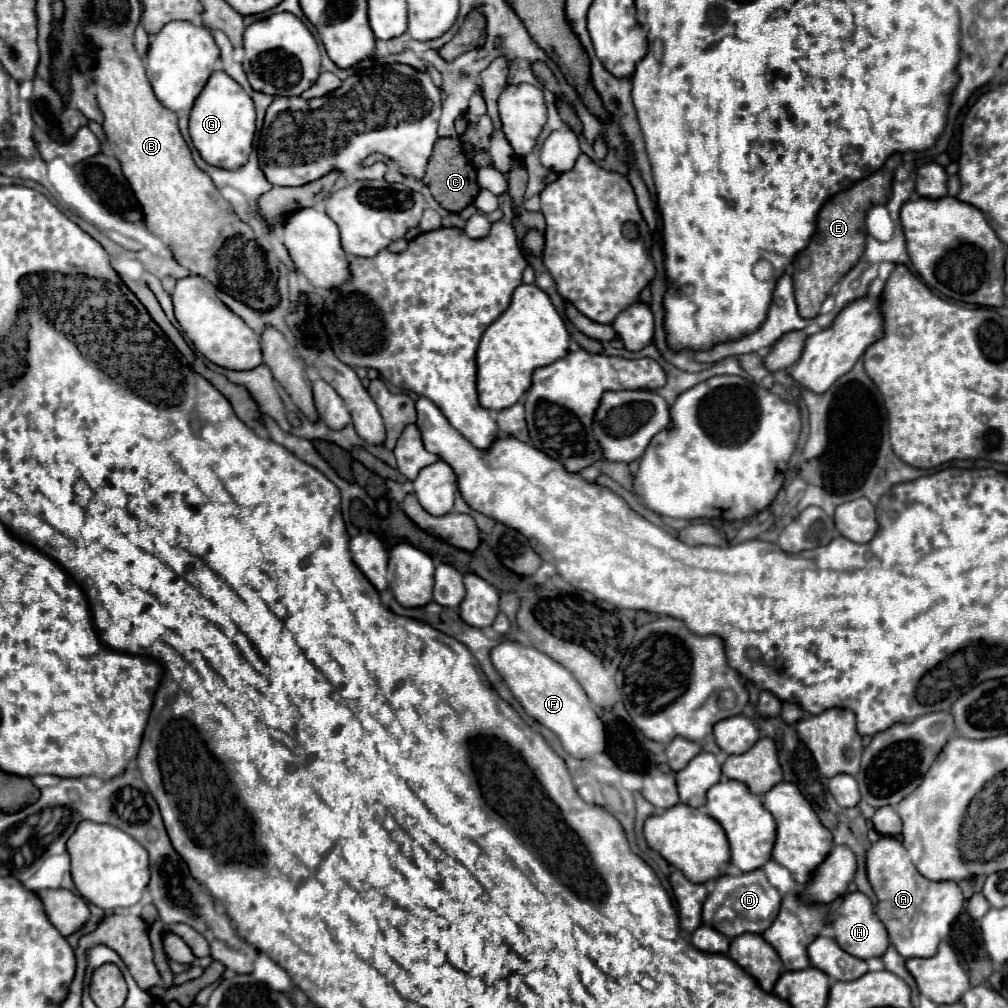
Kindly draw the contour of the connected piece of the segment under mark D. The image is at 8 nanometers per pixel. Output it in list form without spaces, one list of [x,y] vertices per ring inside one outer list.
[[[762,868],[740,874],[740,876],[722,876],[716,880],[716,888],[708,894],[702,910],[702,920],[706,926],[726,934],[728,938],[736,938],[740,934],[752,932],[762,934],[778,916],[780,910],[780,894],[768,882]]]

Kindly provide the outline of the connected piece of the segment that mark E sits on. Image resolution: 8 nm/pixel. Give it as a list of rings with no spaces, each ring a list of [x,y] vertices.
[[[888,160],[882,170],[870,174],[868,178],[856,182],[850,190],[838,192],[834,198],[830,198],[824,208],[818,214],[818,232],[804,250],[804,254],[810,258],[810,266],[798,274],[794,274],[794,294],[798,304],[798,314],[802,318],[814,318],[820,312],[822,302],[830,296],[838,280],[858,262],[858,258],[864,252],[866,242],[866,226],[864,218],[866,212],[876,204],[886,204],[892,190],[892,178],[894,168],[898,162]]]

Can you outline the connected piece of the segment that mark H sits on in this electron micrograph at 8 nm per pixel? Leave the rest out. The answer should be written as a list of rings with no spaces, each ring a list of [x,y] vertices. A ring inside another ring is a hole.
[[[862,892],[846,894],[842,914],[836,916],[832,928],[836,942],[862,960],[880,958],[890,946],[886,926],[876,918],[870,898]]]

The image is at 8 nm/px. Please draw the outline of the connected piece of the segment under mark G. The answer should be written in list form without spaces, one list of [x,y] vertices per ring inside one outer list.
[[[212,72],[204,90],[190,110],[190,136],[202,158],[218,168],[236,170],[246,164],[256,132],[256,112],[252,98],[226,72]]]

